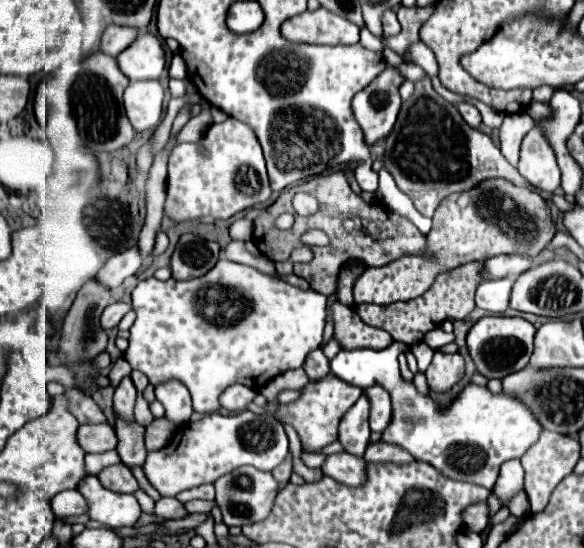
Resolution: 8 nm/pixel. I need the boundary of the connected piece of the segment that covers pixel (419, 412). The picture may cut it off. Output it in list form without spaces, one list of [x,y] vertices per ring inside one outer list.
[[[392,342],[384,350],[340,350],[330,360],[330,370],[340,380],[366,390],[380,384],[392,396],[392,420],[382,432],[384,442],[392,442],[408,450],[416,460],[432,464],[450,480],[478,484],[488,490],[496,484],[500,464],[522,454],[536,442],[542,426],[532,412],[510,394],[492,394],[486,386],[468,384],[444,408],[428,394],[420,394],[414,382],[404,380],[398,368],[398,354],[404,344]]]

